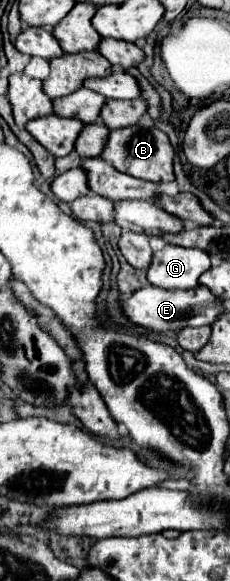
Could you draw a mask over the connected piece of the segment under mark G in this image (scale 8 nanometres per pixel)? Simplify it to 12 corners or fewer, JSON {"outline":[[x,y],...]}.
{"outline":[[166,245],[148,281],[162,289],[194,289],[210,255]]}

